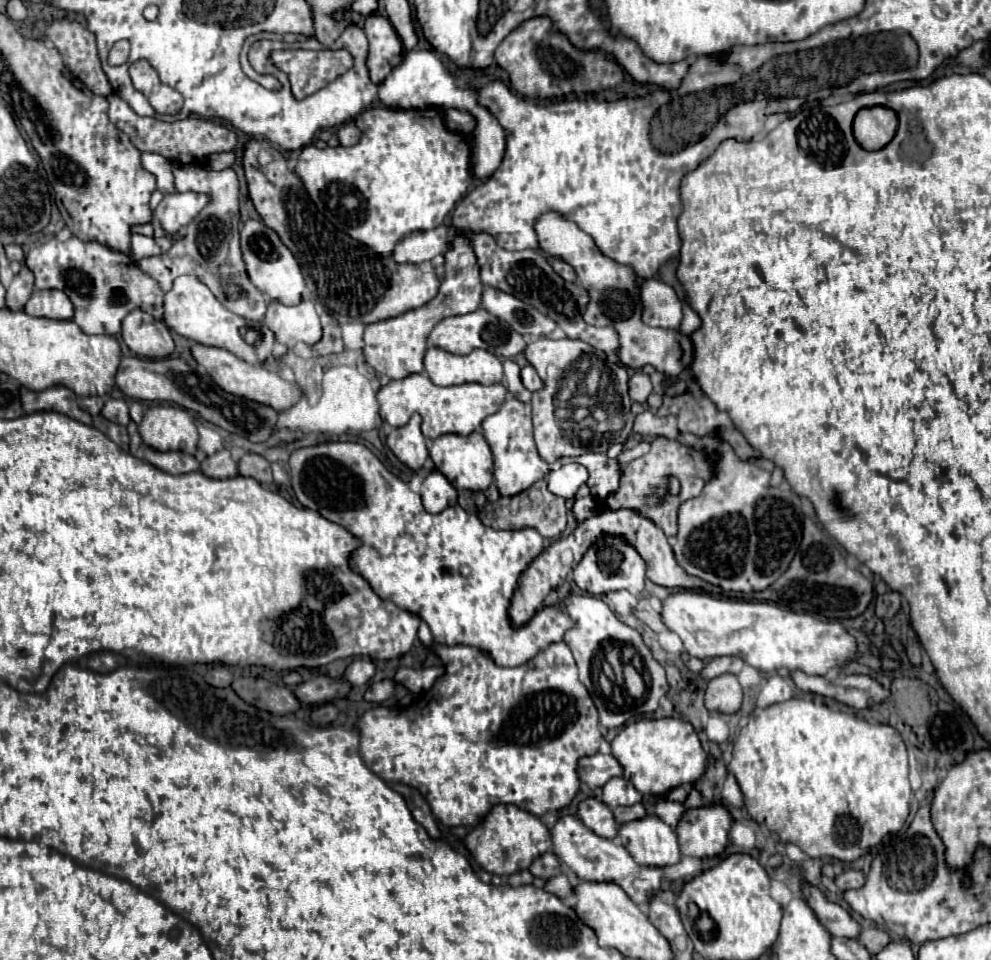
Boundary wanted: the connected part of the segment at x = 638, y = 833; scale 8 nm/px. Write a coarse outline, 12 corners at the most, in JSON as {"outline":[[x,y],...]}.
{"outline":[[655,815],[621,825],[639,865],[681,861],[675,831]]}

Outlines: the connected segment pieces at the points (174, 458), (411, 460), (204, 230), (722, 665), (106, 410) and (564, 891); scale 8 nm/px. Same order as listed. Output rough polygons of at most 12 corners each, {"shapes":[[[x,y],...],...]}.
{"shapes":[[[147,447],[145,461],[173,475],[199,471],[187,453]],[[421,417],[387,435],[387,447],[411,469],[429,457]],[[173,165],[175,189],[211,201],[183,239],[137,261],[163,291],[195,275],[233,313],[267,297],[239,249],[235,171]],[[713,657],[701,677],[709,681],[723,673],[737,675],[745,661],[741,657]],[[123,399],[105,401],[101,415],[127,425],[131,421],[129,405]],[[567,875],[551,877],[545,891],[561,899],[571,899],[575,889]]]}

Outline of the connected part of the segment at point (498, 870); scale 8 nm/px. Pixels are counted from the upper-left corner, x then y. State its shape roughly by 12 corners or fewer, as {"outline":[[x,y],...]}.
{"outline":[[495,805],[465,837],[485,871],[529,869],[551,831],[517,805]]}

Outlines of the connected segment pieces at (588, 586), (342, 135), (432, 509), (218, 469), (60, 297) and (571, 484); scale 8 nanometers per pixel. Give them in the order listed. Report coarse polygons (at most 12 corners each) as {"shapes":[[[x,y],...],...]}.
{"shapes":[[[603,533],[573,569],[591,595],[645,587],[645,561]],[[353,121],[339,127],[341,145],[359,141],[361,131]],[[439,471],[421,487],[427,513],[457,503],[455,487]],[[227,449],[201,463],[207,477],[229,479],[237,475],[237,463]],[[59,289],[33,291],[25,313],[71,319],[73,305]],[[567,463],[547,477],[551,493],[569,499],[587,481],[583,465]]]}

